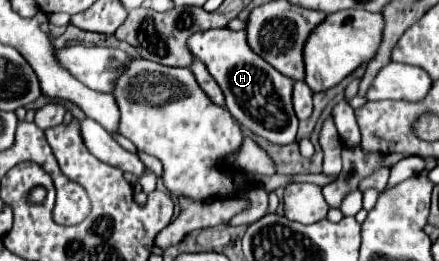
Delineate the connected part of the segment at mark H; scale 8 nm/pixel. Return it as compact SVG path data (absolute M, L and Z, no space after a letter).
M229 27L199 31L189 37L191 53L203 61L209 73L215 77L225 93L225 107L231 111L233 119L249 129L253 135L263 137L277 145L287 145L295 141L297 117L293 111L291 95L295 81L271 67L263 57L259 57L247 43L245 31L233 31Z

